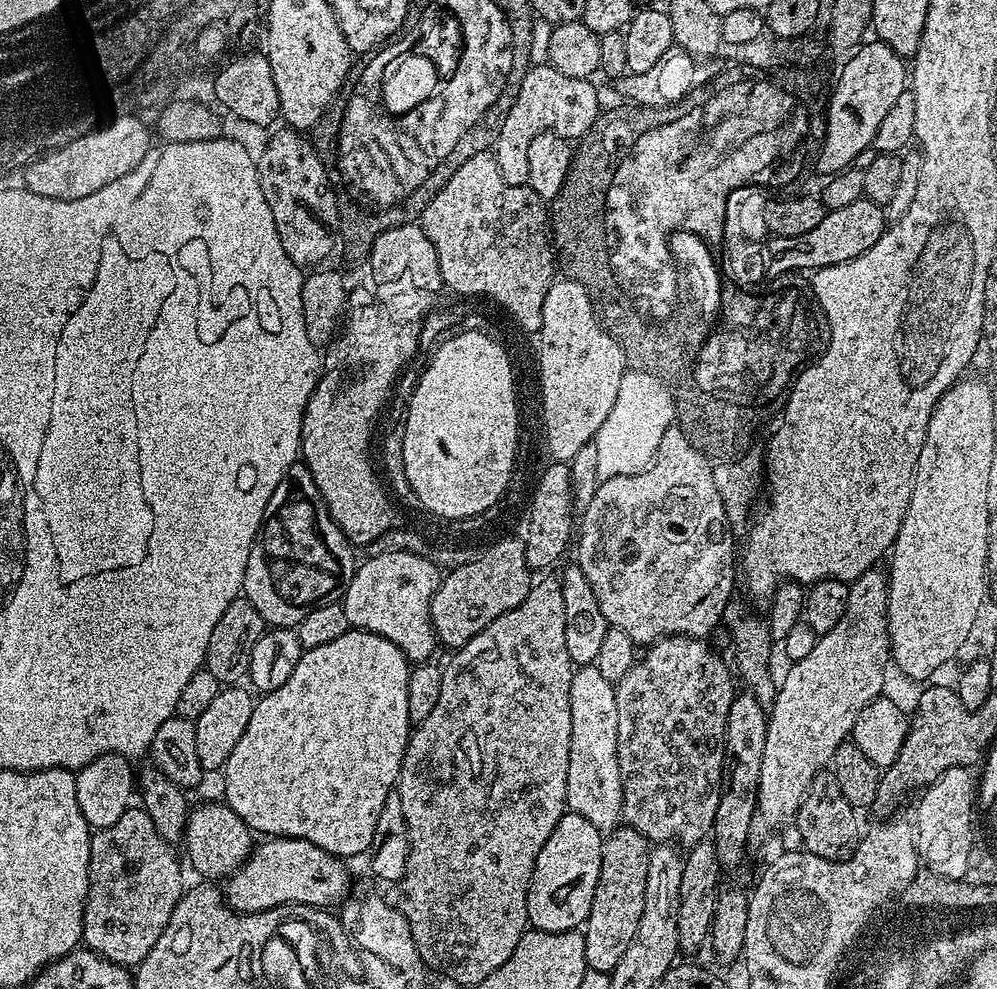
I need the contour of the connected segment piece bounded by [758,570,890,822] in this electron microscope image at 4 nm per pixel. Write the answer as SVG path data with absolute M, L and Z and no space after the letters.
M873 570L862 574L858 579L851 581L848 590L848 601L846 602L846 610L842 614L842 618L838 622L838 626L834 626L834 630L823 633L817 639L814 650L810 650L810 654L806 654L800 660L795 661L791 665L792 669L784 676L784 681L779 681L778 687L774 692L774 699L770 704L768 712L768 729L766 730L766 750L762 750L762 758L760 759L760 791L758 793L761 801L768 800L768 808L772 811L772 816L779 822L788 822L795 817L796 812L800 809L802 798L808 792L810 782L816 775L825 771L831 765L834 750L838 750L838 746L845 743L849 739L854 722L858 722L858 714L862 714L862 710L866 705L875 700L877 696L885 691L884 689L884 671L890 668L890 641L888 638L888 578L883 571Z

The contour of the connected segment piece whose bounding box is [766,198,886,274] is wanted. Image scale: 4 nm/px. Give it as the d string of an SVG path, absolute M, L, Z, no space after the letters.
M861 198L850 202L850 206L842 206L842 210L825 211L818 226L814 226L814 230L806 230L806 234L777 239L771 245L773 248L768 252L766 264L777 274L788 274L793 270L804 270L800 268L815 270L853 260L878 242L885 227L885 209L870 199Z

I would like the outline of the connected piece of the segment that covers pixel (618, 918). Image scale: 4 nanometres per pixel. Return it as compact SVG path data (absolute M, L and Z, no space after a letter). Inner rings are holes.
M617 826L603 837L602 866L588 919L582 925L586 962L594 972L611 973L638 930L646 906L646 870L650 841L631 826Z

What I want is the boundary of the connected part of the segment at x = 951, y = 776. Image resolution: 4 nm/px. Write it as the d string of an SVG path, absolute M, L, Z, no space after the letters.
M951 768L919 793L920 805L916 808L914 823L915 847L928 855L936 871L947 872L947 879L963 880L967 874L964 863L969 846L968 807L978 784L972 774L972 768Z

